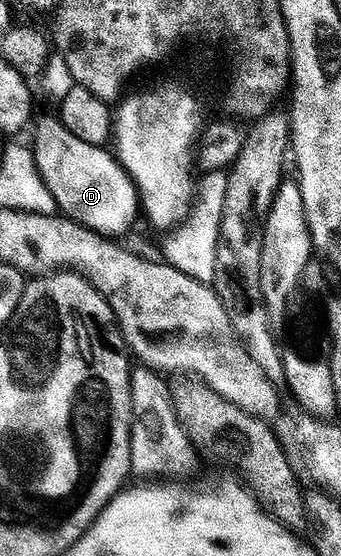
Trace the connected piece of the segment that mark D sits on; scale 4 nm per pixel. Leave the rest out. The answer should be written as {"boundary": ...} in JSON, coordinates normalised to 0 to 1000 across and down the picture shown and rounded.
{"boundary":[[[109,234],[94,270],[114,311],[158,351],[167,374],[196,392],[299,424],[352,426],[346,423],[370,417],[411,387],[411,360],[408,342],[349,288],[320,270],[249,257],[214,239],[199,268],[164,268],[164,246],[152,246],[141,268],[129,268],[129,254],[141,254],[141,246]]]}

